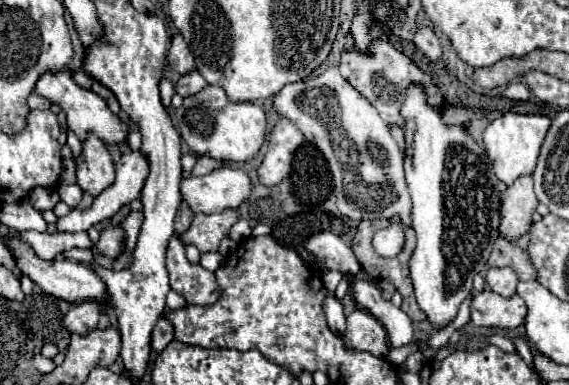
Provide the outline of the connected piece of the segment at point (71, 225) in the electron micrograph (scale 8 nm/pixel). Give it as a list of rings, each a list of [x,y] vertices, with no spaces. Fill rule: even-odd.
[[[141,151],[123,153],[121,159],[119,159],[119,163],[115,165],[115,171],[117,171],[117,179],[115,179],[115,183],[113,183],[113,187],[105,189],[99,197],[95,197],[95,201],[93,201],[91,207],[87,207],[87,209],[83,209],[83,211],[73,209],[69,215],[59,217],[57,223],[55,223],[57,231],[61,231],[61,233],[87,231],[87,229],[91,229],[95,223],[105,221],[105,219],[111,219],[123,205],[127,205],[127,203],[131,203],[133,199],[139,199],[139,197],[141,197],[141,189],[143,189],[143,185],[145,185],[147,175],[149,175],[149,161],[147,161],[147,157],[145,157]]]

